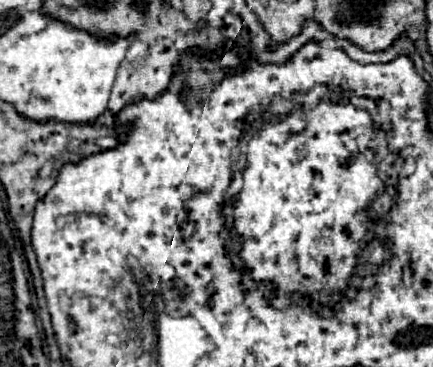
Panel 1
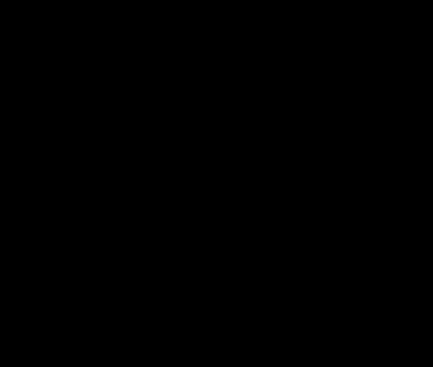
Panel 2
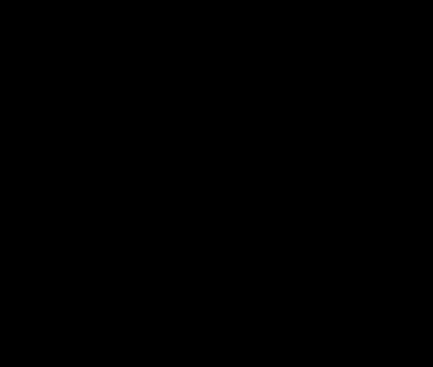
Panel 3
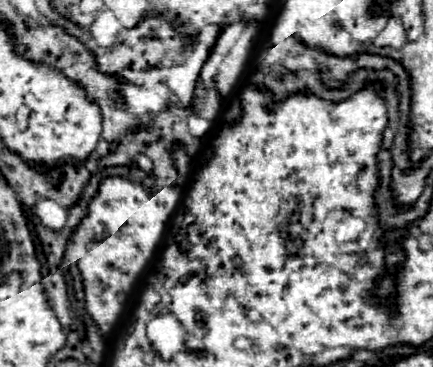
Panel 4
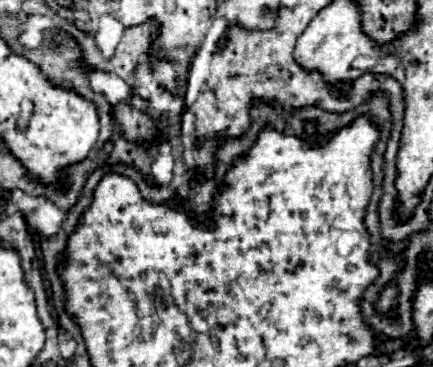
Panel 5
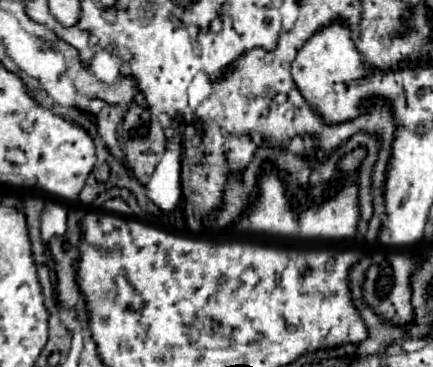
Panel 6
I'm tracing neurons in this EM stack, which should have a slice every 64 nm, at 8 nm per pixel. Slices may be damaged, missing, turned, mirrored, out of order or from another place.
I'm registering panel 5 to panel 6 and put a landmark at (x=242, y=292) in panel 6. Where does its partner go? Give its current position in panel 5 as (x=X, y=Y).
(x=240, y=314)

